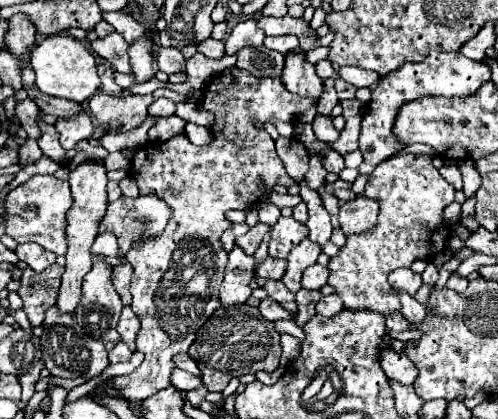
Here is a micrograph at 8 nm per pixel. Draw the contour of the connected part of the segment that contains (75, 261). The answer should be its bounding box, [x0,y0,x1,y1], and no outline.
[57,162,109,314]

